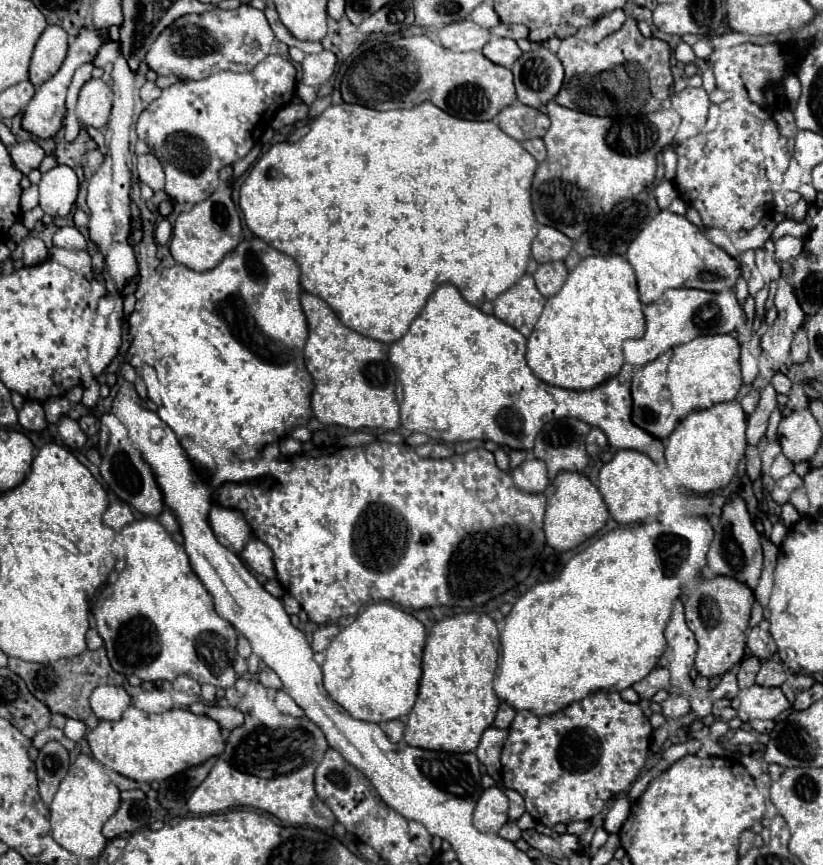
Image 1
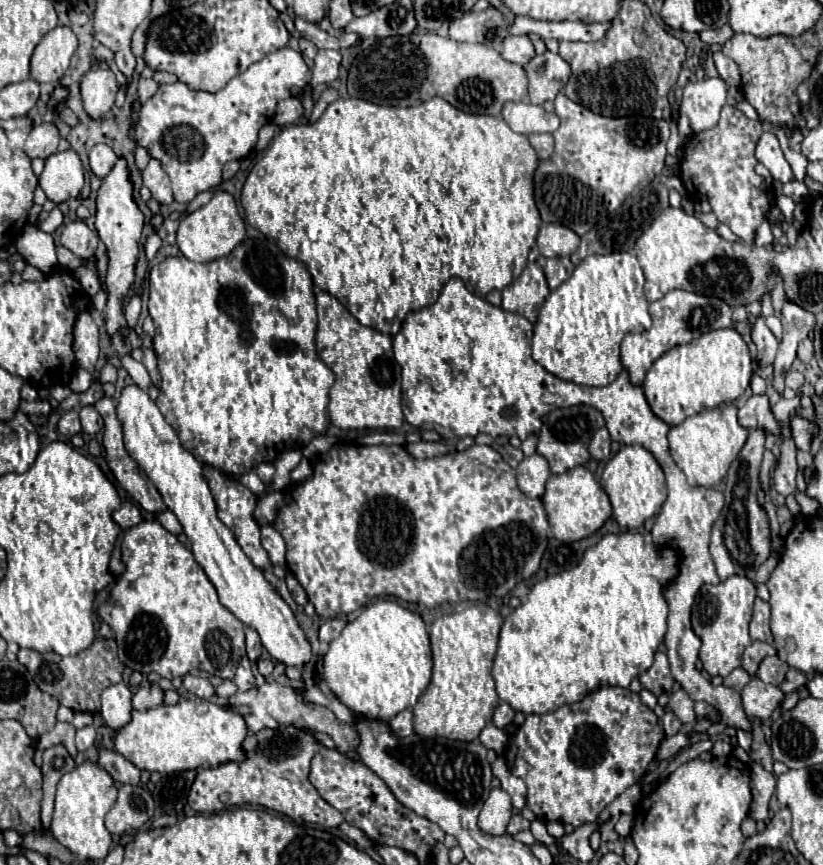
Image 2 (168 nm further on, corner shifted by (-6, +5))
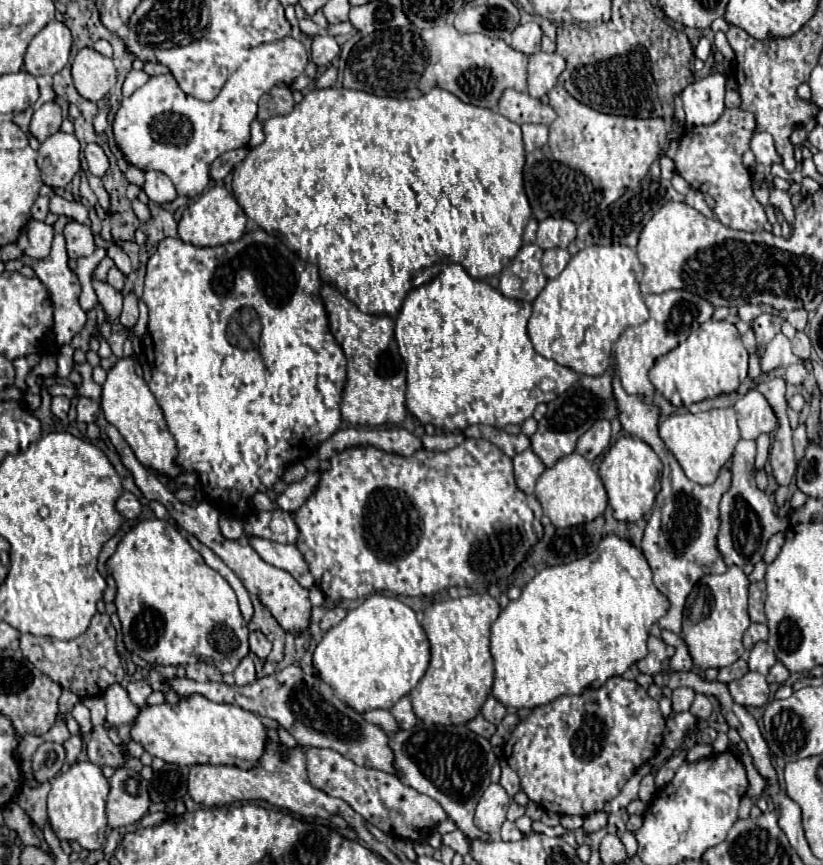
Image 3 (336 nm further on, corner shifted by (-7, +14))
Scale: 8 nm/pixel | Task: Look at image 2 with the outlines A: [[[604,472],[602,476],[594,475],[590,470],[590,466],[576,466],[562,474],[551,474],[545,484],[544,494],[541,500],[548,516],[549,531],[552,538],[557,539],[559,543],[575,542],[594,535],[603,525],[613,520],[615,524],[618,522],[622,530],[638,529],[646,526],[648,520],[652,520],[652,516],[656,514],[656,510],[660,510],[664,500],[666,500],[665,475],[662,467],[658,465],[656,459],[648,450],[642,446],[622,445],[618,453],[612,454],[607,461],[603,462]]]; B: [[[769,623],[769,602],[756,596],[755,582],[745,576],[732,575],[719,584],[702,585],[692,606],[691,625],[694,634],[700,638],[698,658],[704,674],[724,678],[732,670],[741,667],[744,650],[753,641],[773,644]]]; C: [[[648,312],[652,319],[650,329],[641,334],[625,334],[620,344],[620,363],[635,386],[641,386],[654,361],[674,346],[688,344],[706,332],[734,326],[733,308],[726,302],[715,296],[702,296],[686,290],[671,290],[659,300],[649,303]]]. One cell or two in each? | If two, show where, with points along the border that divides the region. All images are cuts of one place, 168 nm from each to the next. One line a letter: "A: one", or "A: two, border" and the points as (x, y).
A: two, border (598, 476), (599, 483), (611, 506), (612, 519)
B: two, border (756, 596), (752, 602), (748, 623), (748, 635), (752, 641)
C: one

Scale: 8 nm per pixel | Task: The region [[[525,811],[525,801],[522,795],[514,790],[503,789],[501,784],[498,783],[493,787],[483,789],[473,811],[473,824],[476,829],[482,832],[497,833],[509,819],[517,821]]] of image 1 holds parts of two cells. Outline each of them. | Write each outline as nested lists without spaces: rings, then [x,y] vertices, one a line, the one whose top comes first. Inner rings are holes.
[[[498,783],[483,789],[473,811],[473,824],[482,832],[497,833],[509,820],[509,800]]]
[[[506,790],[506,796],[509,800],[508,815],[509,819],[517,821],[520,816],[526,811],[525,801],[522,795],[514,790]]]

